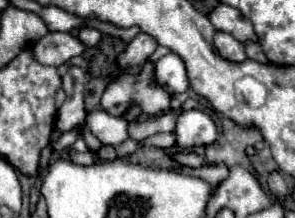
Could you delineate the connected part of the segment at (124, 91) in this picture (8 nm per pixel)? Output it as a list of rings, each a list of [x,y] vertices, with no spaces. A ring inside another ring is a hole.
[[[147,62],[139,76],[121,74],[115,82],[109,84],[101,98],[101,108],[113,116],[127,112],[131,102],[141,104],[147,114],[157,114],[169,108],[171,96],[161,86],[151,86],[153,82],[153,64]]]

